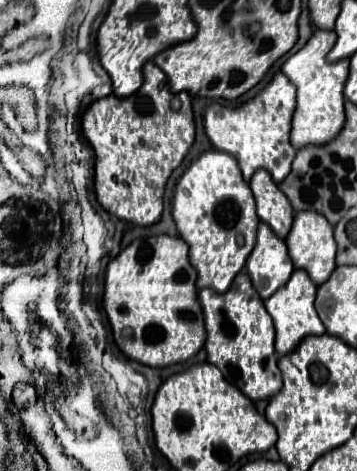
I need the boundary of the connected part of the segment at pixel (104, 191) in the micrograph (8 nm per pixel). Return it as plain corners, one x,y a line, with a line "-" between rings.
148,61
144,67
144,85
130,97
120,99
116,95
108,95
104,99
94,101
88,111
84,113
84,135
88,137
94,153
96,153
96,175
94,175
94,191
100,201
100,205
114,217
148,227
160,221
162,215
162,195
168,177
172,171
182,163
186,153
190,151
190,145
194,143
194,113
192,113
192,101
186,91
178,93
182,107
180,111
172,111
170,101
172,101
172,91
168,85
164,85
166,75
152,63

